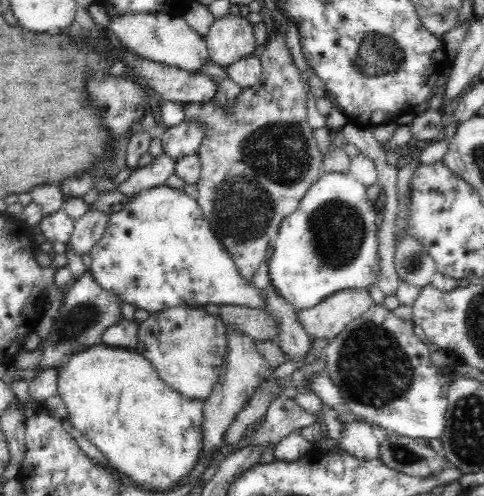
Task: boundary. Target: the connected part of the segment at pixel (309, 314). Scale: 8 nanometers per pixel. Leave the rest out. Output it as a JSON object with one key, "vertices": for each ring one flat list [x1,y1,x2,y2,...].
{"vertices":[[346,288,330,294,312,308,299,311,297,319,311,338,333,339,348,322,360,318,372,303,368,289]]}

